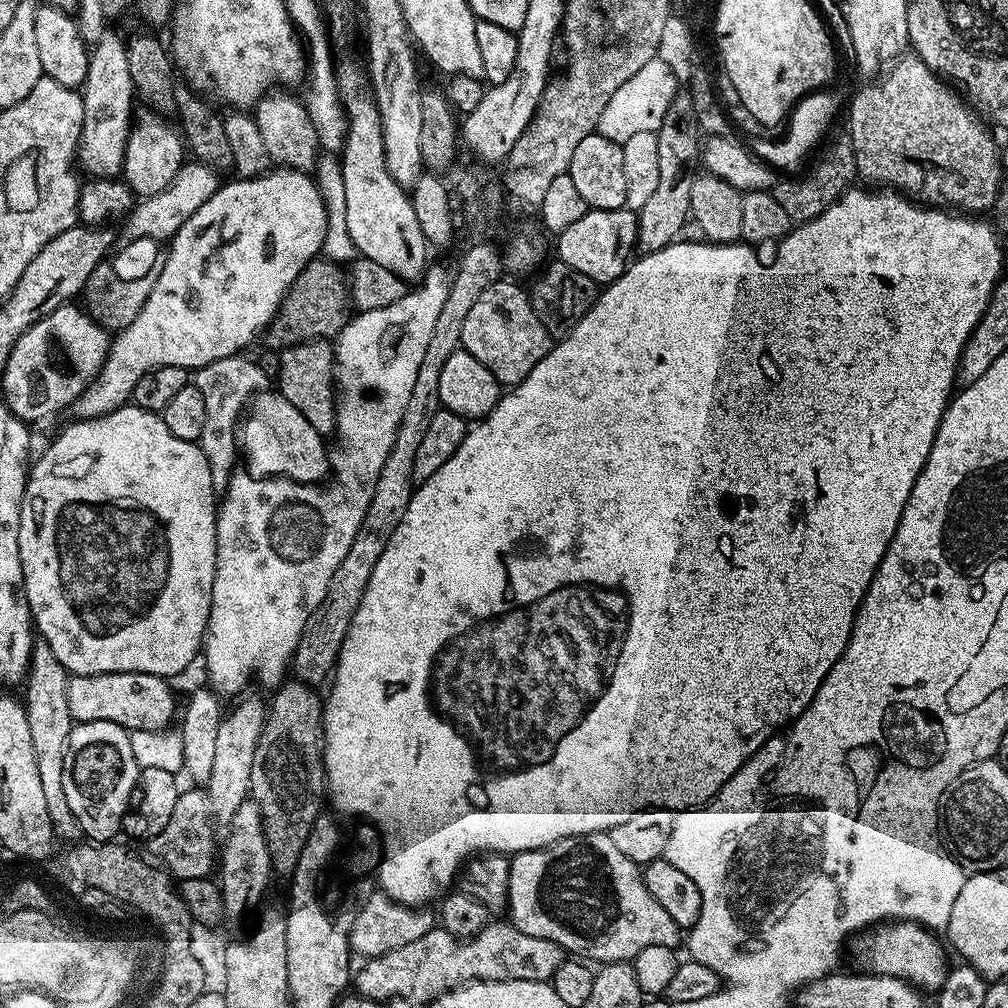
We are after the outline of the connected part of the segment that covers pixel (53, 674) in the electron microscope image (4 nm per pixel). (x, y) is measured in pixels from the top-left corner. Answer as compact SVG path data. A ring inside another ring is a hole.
M37 642L32 648L32 665L28 668L26 681L30 742L34 742L38 774L42 774L42 790L46 797L46 810L50 810L53 833L57 837L65 836L66 839L72 840L75 836L79 837L81 831L74 818L74 810L70 810L70 802L66 802L66 786L62 786L62 770L66 770L66 750L74 727L70 702L66 702L68 677L69 673L64 671L62 662L54 658L54 650L50 650L46 643Z

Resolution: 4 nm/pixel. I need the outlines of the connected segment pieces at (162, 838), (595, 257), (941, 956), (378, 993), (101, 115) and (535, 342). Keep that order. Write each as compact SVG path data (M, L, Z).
M192 786L181 791L178 803L174 805L174 814L170 814L170 822L160 832L155 833L149 842L148 848L161 860L159 863L177 881L189 880L190 878L205 878L214 868L214 852L212 856L212 828L214 821L212 811L208 805L207 791Z
M627 206L614 210L591 209L555 237L559 263L578 270L578 274L586 274L586 278L595 280L597 285L607 286L628 269L637 232L638 216L633 209Z
M915 920L899 922L880 922L855 937L856 960L865 973L893 976L905 980L908 984L925 993L939 993L948 978L950 963L949 953L935 931L917 924Z
M489 923L471 940L457 940L446 929L433 926L418 942L406 942L398 950L373 956L360 973L355 973L354 988L365 1000L391 1002L397 998L431 1002L441 992L482 980L525 980L526 982L551 981L558 966L562 966L566 952L546 938L522 934L511 923Z
M112 30L105 31L104 36L91 49L88 58L88 78L82 85L84 98L84 121L78 149L78 164L88 171L89 177L119 177L124 171L124 155L134 127L132 116L132 99L137 99L136 82L128 53L127 43L123 44Z
M501 278L479 295L462 325L461 345L463 351L474 354L501 386L521 384L538 366L548 349L552 347L553 337L548 337L545 321L532 307L529 293L524 293L507 278Z

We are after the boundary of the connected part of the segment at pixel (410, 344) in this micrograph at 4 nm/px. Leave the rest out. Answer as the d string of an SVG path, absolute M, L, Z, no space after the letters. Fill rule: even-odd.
M436 266L429 267L426 279L419 285L417 290L409 290L398 302L390 306L382 306L365 312L357 311L344 325L341 332L334 337L334 384L338 389L338 399L334 404L334 433L336 432L336 449L333 447L330 452L330 479L321 486L315 484L300 484L297 480L290 480L287 476L270 476L257 478L247 470L233 471L222 492L222 499L216 509L216 569L214 570L214 590L212 591L212 605L210 606L210 618L208 619L208 631L204 634L202 645L202 661L208 667L208 680L213 692L220 698L226 696L239 697L245 691L244 687L251 682L252 676L257 676L269 690L275 690L285 683L284 671L290 668L293 663L293 656L296 655L296 647L299 644L300 635L306 627L307 619L314 610L318 609L324 597L327 587L334 575L334 570L341 565L343 558L350 551L354 543L355 535L366 515L367 507L370 506L371 496L374 494L375 483L378 482L379 472L390 455L391 447L394 446L395 434L398 433L399 422L402 421L402 414L405 413L406 405L409 403L410 394L413 393L414 382L417 381L418 370L421 369L422 358L425 357L426 346L429 345L430 334L433 333L434 322L441 313L442 306L446 303L450 276L447 272Z

